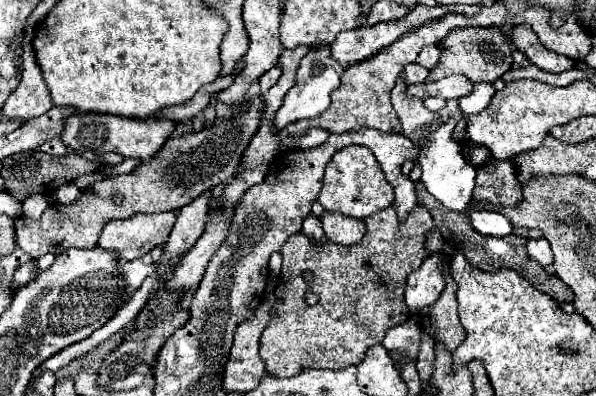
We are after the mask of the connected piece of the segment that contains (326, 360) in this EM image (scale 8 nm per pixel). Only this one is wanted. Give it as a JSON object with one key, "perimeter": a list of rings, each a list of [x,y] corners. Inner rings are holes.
{"perimeter":[[[390,205],[364,219],[366,235],[356,245],[336,245],[332,241],[324,245],[312,245],[302,233],[292,235],[282,247],[282,275],[276,287],[276,303],[270,311],[270,321],[260,339],[260,357],[266,363],[266,373],[272,377],[292,377],[304,369],[344,369],[358,365],[372,345],[384,341],[384,333],[404,321],[408,321],[408,307],[404,301],[406,277],[420,267],[424,257],[424,235],[434,229],[434,221],[424,207],[414,207],[404,223],[398,223],[396,211]],[[310,271],[314,275],[310,289],[318,295],[316,305],[306,303],[308,285],[302,273]]]}

